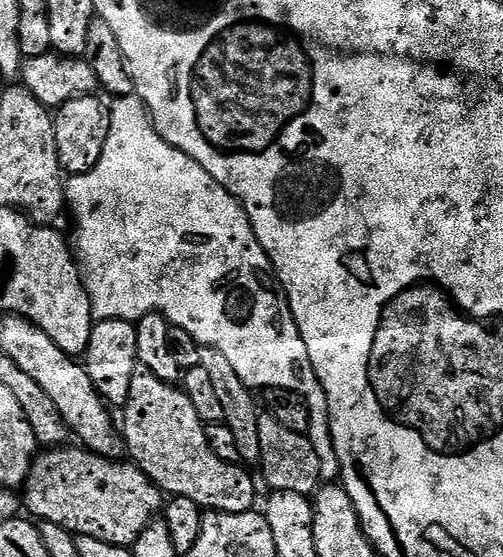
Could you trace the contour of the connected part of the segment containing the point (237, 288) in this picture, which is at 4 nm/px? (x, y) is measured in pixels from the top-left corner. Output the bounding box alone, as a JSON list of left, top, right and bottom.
[65,96,340,482]

